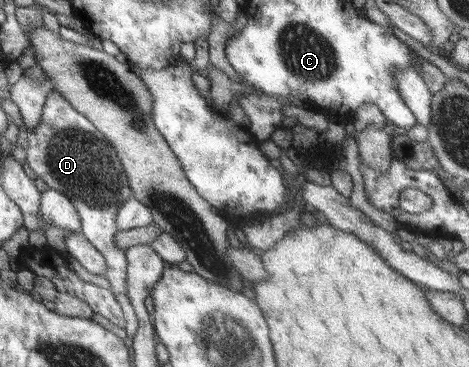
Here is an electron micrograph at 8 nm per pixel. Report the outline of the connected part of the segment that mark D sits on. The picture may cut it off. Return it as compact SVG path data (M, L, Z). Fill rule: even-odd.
M55 91L46 96L39 124L35 128L27 128L26 131L28 143L24 151L29 168L48 184L48 188L62 191L74 201L81 216L81 234L90 239L90 243L106 258L108 270L105 270L105 276L111 283L111 289L116 293L125 292L128 287L126 282L128 260L126 251L116 245L116 234L119 233L117 216L120 207L134 196L134 191L115 147L98 127L81 112L75 110L62 94Z

